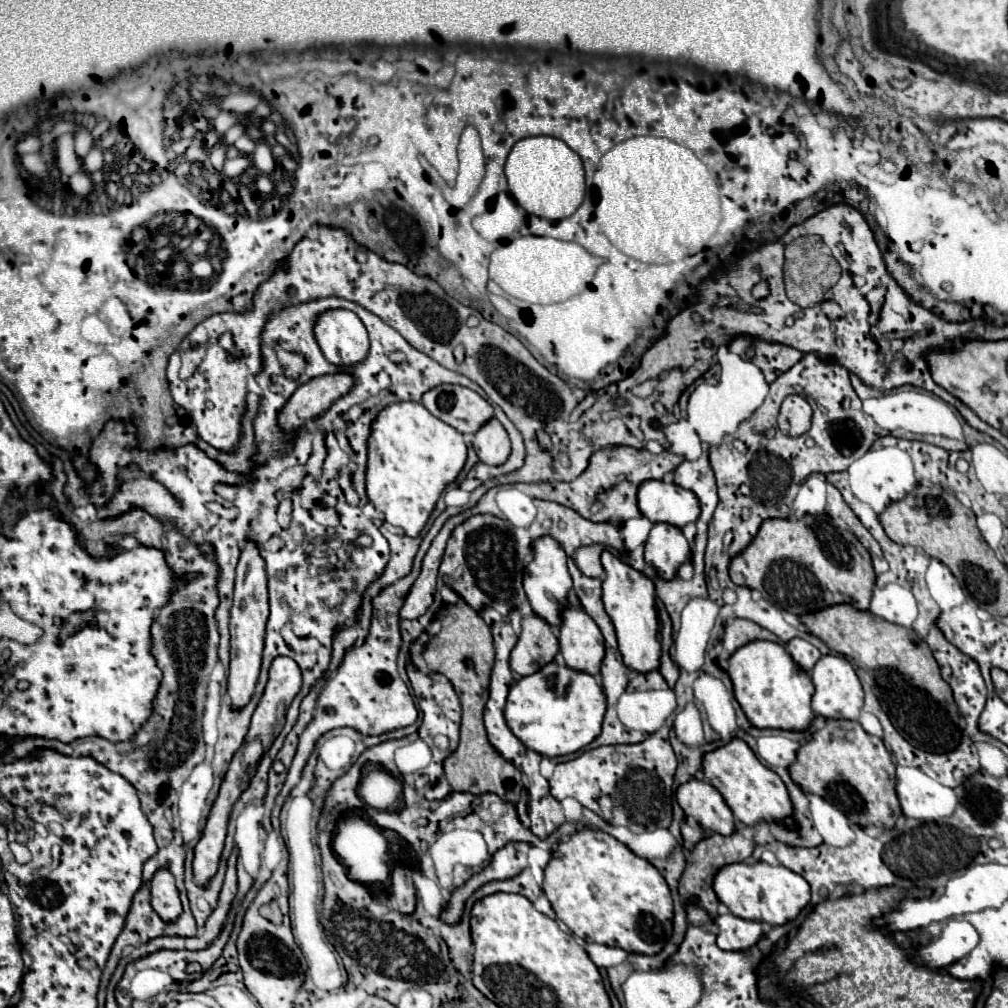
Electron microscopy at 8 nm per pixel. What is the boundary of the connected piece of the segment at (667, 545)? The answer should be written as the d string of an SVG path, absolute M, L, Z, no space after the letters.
M655 523L645 543L645 561L659 577L671 579L689 555L689 543L683 531L669 523Z

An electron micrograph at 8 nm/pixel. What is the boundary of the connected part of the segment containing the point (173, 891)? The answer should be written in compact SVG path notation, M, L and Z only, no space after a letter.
M159 869L151 879L151 907L163 921L175 921L181 915L179 891L169 869Z

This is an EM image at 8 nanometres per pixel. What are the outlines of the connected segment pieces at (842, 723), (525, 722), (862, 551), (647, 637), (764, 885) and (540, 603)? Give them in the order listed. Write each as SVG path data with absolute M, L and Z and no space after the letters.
M827 719L825 727L815 731L813 737L799 747L795 763L789 765L789 775L801 789L823 797L861 827L873 823L893 829L901 817L891 753L879 737L867 735L857 721Z
M561 653L533 675L513 681L505 703L505 719L515 737L547 757L569 755L587 747L601 733L605 711L603 685L593 675L567 667Z
M805 515L801 519L765 519L753 541L737 557L731 559L729 575L733 583L757 589L771 605L795 615L819 611L835 603L859 603L857 609L865 611L869 609L871 589L875 581L869 549L863 547L863 543L853 533L841 533L839 527L829 519L817 521L811 515Z
M609 549L601 553L601 563L605 569L603 603L607 615L615 625L623 661L627 667L635 669L637 673L649 673L659 667L659 657L661 657L661 641L657 641L659 619L655 609L655 597L657 597L655 583L649 577L645 577L641 571L633 569L629 563L615 557Z
M765 861L755 863L729 863L717 871L713 879L713 891L717 899L737 917L763 921L769 925L783 925L799 915L809 903L809 883L783 865L767 865Z
M543 535L543 537L535 539L531 543L531 549L533 549L533 559L523 571L523 587L525 587L525 593L527 593L527 599L533 607L533 611L539 617L545 617L549 621L549 625L557 627L561 623L559 615L561 615L563 607L567 605L567 593L571 589L571 577L567 571L567 553L551 535Z

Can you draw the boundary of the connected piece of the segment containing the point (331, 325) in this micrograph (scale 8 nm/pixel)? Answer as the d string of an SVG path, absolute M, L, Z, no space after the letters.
M327 309L315 319L315 339L333 365L353 365L369 351L369 337L361 319L347 309Z

